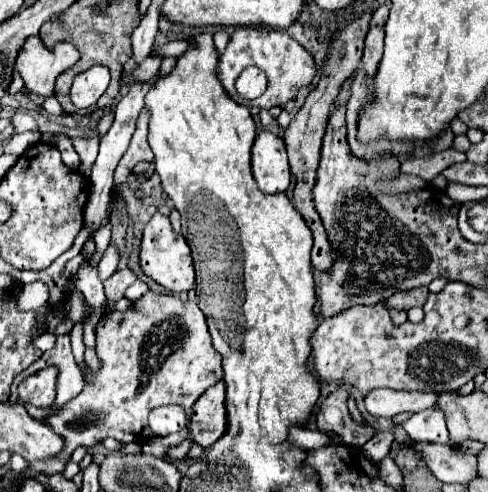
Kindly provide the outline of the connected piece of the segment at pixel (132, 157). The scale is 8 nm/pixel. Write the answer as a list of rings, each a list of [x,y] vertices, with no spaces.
[[[142,110],[142,114],[138,116],[138,122],[136,122],[136,132],[134,132],[134,136],[130,140],[130,146],[128,146],[124,158],[120,160],[118,168],[116,168],[116,178],[114,178],[116,186],[126,182],[126,178],[130,176],[136,162],[154,158],[154,154],[152,154],[152,150],[148,146],[148,118],[150,118],[148,110]]]

